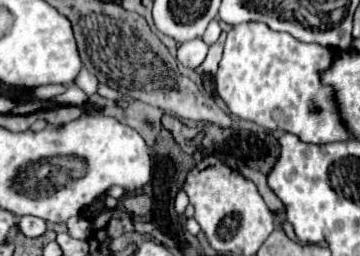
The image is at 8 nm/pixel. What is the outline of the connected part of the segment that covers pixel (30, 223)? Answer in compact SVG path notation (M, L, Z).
M25 215L25 217L21 217L19 219L19 223L17 223L17 229L25 235L25 237L29 237L29 239L35 239L35 237L41 237L43 233L45 233L45 229L47 229L47 223L43 221L43 219L39 219L39 217L33 217L33 215Z

